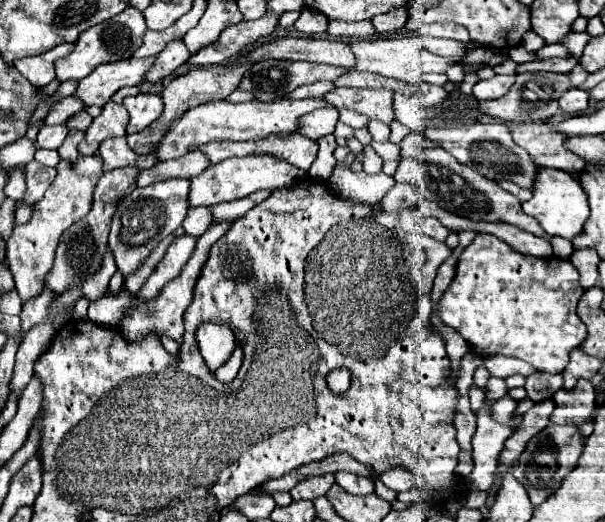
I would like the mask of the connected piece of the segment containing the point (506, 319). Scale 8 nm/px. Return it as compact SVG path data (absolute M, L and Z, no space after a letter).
M477 233L471 245L467 245L459 255L455 277L447 287L447 291L443 293L437 305L437 313L441 321L453 327L469 343L469 349L477 355L517 357L531 363L537 371L561 373L569 363L569 349L579 347L587 337L585 323L577 317L577 303L581 295L583 295L583 287L579 285L579 273L571 265L571 261L563 261L555 257L551 259L529 257L517 253L505 241L499 241L489 233Z

